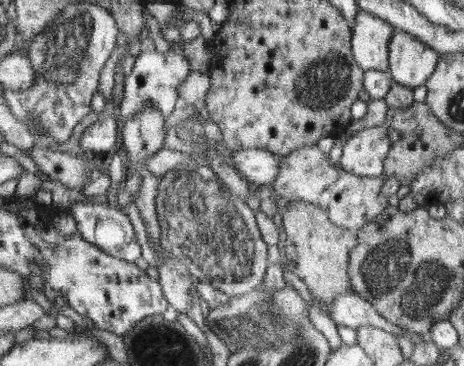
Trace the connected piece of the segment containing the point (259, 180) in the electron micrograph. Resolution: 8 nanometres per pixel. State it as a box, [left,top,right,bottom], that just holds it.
[233,149,284,187]

